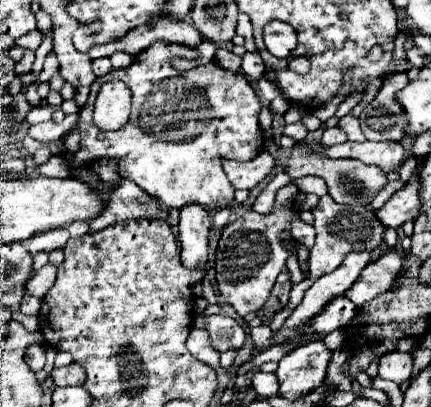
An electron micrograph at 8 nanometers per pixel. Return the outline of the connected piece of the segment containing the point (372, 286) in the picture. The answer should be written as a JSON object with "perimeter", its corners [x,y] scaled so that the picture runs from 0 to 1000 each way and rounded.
{"perimeter":[[[919,614],[886,624],[872,644],[849,654],[835,683],[803,717],[807,737],[817,737],[826,752],[840,752],[868,737],[872,727],[900,717],[905,703],[919,693],[928,663],[933,663],[933,629]]]}

